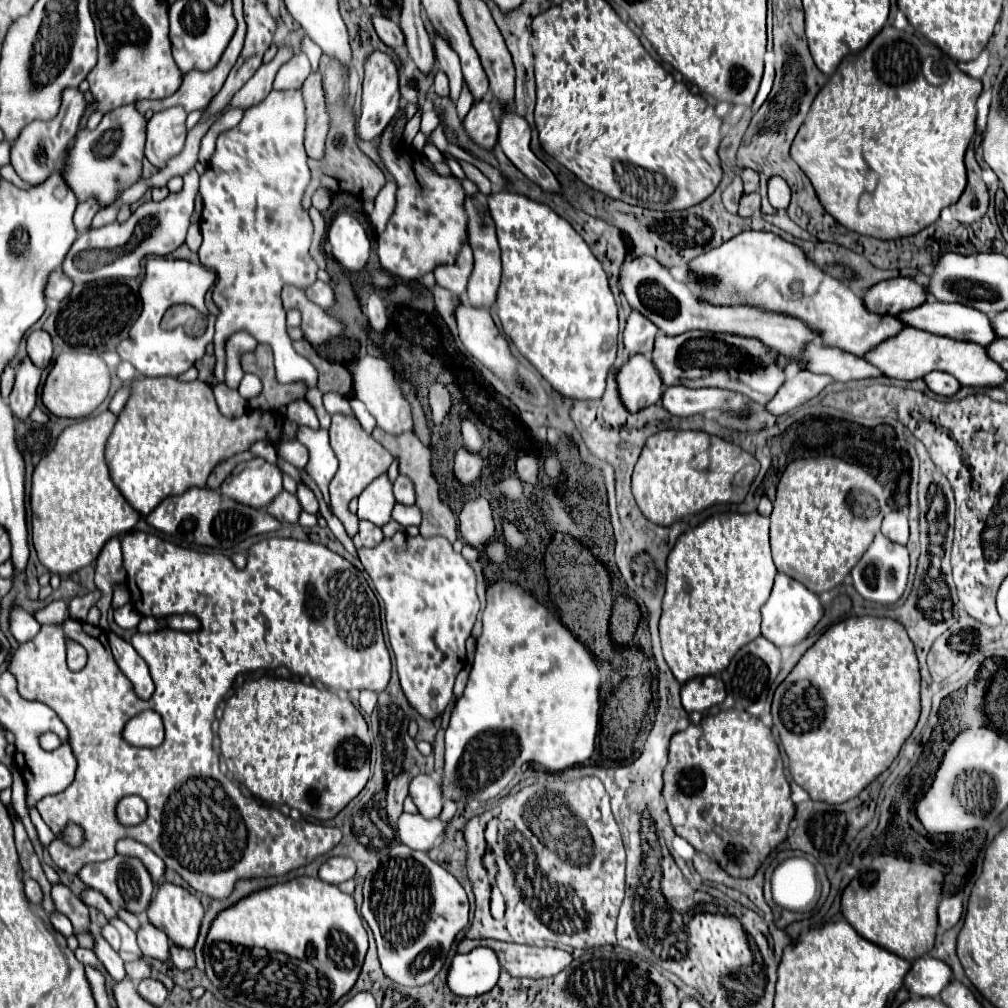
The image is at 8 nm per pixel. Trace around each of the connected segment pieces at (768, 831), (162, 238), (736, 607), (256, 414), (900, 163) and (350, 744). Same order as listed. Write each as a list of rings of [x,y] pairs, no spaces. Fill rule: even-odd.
[[[722,709],[716,715],[702,717],[700,723],[692,723],[670,739],[662,795],[676,835],[686,839],[696,851],[716,859],[732,877],[756,873],[768,853],[786,839],[788,823],[796,811],[770,727],[742,709]]]
[[[192,169],[184,175],[184,187],[178,193],[170,193],[160,203],[142,203],[124,223],[110,223],[98,229],[88,229],[74,241],[64,259],[64,273],[74,283],[88,283],[98,279],[136,279],[142,273],[142,259],[148,255],[168,255],[186,241],[190,227],[194,197],[198,193],[198,171]]]
[[[718,513],[688,533],[682,533],[667,559],[660,639],[668,667],[680,683],[692,677],[722,673],[740,647],[761,634],[761,607],[776,577],[768,543],[770,519],[760,513]]]
[[[156,377],[156,379],[138,379],[132,383],[132,397],[126,403],[124,411],[118,415],[116,427],[108,439],[106,459],[110,465],[110,475],[122,495],[136,507],[144,517],[166,497],[180,495],[190,487],[206,487],[206,479],[212,469],[230,459],[236,453],[244,453],[256,441],[278,443],[282,439],[282,417],[278,427],[278,413],[248,409],[236,419],[226,419],[214,399],[214,391],[204,381],[180,383],[174,377]]]
[[[886,25],[860,53],[856,55],[846,55],[842,59],[842,63],[838,65],[838,69],[832,75],[832,81],[820,89],[820,93],[816,95],[802,127],[798,129],[792,147],[790,147],[790,157],[798,163],[798,167],[806,173],[806,177],[810,179],[810,183],[814,185],[814,191],[820,199],[820,203],[824,205],[824,209],[844,227],[848,227],[850,231],[856,231],[860,235],[866,237],[878,237],[878,239],[900,239],[900,237],[908,237],[914,235],[922,229],[926,229],[928,225],[932,225],[938,217],[940,211],[952,203],[956,203],[956,199],[962,195],[964,187],[966,187],[966,169],[964,169],[964,151],[974,135],[976,129],[976,99],[982,91],[982,83],[966,73],[962,73],[956,65],[952,65],[948,69],[948,79],[940,85],[930,85],[922,73],[922,63],[924,59],[930,55],[932,47],[926,45],[918,35],[908,33],[908,31],[898,31],[892,25]]]
[[[268,675],[246,681],[226,701],[224,715],[222,719],[216,717],[212,729],[212,749],[218,755],[220,773],[224,773],[228,779],[244,783],[252,795],[262,797],[266,803],[288,805],[292,809],[298,809],[302,815],[310,815],[316,821],[334,819],[364,789],[364,785],[372,777],[372,733],[362,713],[352,705],[350,699],[340,699],[332,691],[320,691],[314,685]]]

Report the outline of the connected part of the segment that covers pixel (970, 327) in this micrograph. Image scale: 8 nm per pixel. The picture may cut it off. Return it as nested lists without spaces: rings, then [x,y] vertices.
[[[928,301],[928,303],[924,303],[924,305],[920,305],[920,307],[912,309],[912,311],[900,313],[900,319],[904,319],[904,323],[908,323],[908,327],[916,327],[916,329],[930,331],[934,335],[972,341],[972,343],[980,343],[980,345],[990,345],[992,341],[998,339],[988,315],[984,315],[982,311],[976,311],[974,307],[960,307],[960,303]]]

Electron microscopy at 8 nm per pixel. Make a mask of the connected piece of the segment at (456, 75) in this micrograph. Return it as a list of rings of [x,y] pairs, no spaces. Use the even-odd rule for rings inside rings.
[[[436,35],[434,47],[436,47],[436,57],[440,63],[440,69],[450,79],[450,99],[452,99],[452,103],[456,103],[460,97],[460,89],[462,89],[462,71],[460,71],[458,55],[448,47],[448,43],[444,43],[444,39],[440,39],[440,35]]]

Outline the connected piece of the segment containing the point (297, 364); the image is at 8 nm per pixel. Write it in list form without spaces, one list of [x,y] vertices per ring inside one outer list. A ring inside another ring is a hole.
[[[272,89],[266,99],[246,109],[244,119],[234,129],[220,133],[210,165],[206,173],[200,177],[200,195],[204,199],[200,229],[204,241],[198,255],[200,263],[216,273],[212,299],[220,309],[220,315],[216,319],[216,335],[214,335],[214,355],[216,355],[214,377],[218,383],[224,383],[224,371],[226,371],[224,345],[228,337],[236,331],[248,331],[258,339],[258,343],[266,343],[272,347],[276,363],[276,379],[280,383],[304,381],[306,385],[314,387],[318,381],[316,367],[308,359],[298,355],[292,347],[292,339],[286,331],[286,311],[282,309],[282,299],[280,299],[280,291],[284,285],[308,289],[310,285],[316,283],[316,273],[318,273],[318,265],[310,255],[312,219],[308,215],[308,209],[302,207],[302,197],[310,183],[308,155],[304,149],[304,127],[306,127],[304,111],[306,109],[300,91]]]

